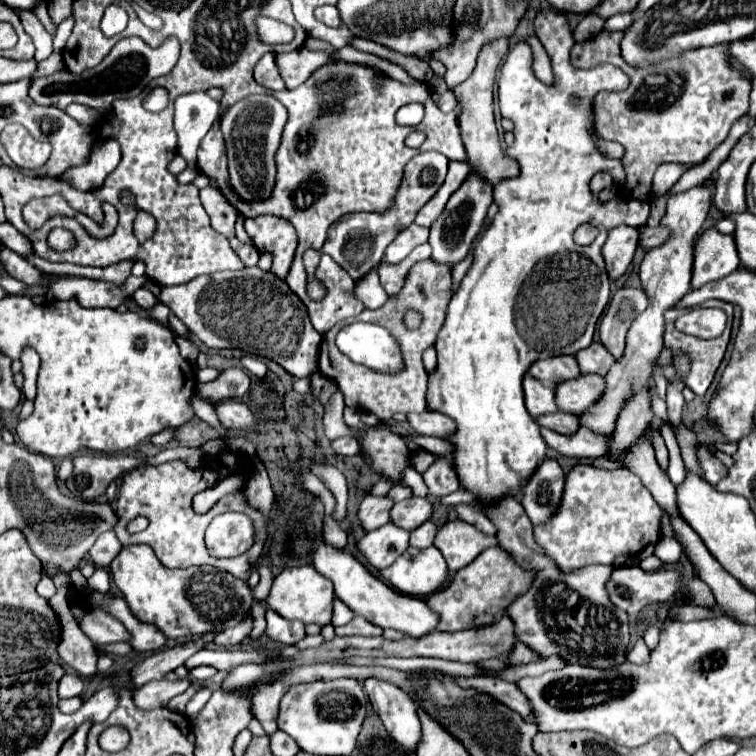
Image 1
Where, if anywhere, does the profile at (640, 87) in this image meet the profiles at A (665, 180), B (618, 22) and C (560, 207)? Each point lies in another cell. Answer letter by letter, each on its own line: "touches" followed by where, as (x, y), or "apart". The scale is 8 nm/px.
A: touches (662, 164)
B: touches (614, 30)
C: touches (601, 90)

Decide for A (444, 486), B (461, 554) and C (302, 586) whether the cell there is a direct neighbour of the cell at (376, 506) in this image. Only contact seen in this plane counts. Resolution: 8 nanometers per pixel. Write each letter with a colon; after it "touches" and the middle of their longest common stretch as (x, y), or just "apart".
A: apart
B: apart
C: apart

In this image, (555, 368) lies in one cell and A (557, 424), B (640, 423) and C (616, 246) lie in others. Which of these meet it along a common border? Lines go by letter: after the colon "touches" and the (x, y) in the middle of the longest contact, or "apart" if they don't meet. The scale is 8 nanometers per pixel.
A: apart
B: apart
C: apart

